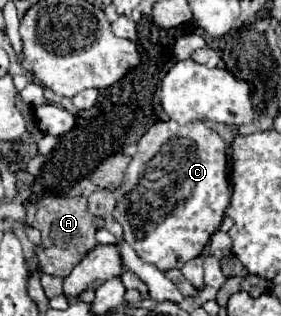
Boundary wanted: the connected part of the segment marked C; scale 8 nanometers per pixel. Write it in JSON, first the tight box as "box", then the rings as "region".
{"box":[113,121,231,273],"region":[[[157,121],[139,139],[137,153],[127,167],[123,185],[115,191],[115,199],[117,207],[113,217],[123,225],[123,239],[137,251],[137,255],[163,273],[181,269],[185,263],[203,253],[211,235],[219,231],[225,209],[229,207],[231,185],[223,139],[201,121],[193,121],[189,125],[179,125],[177,121]]]}

